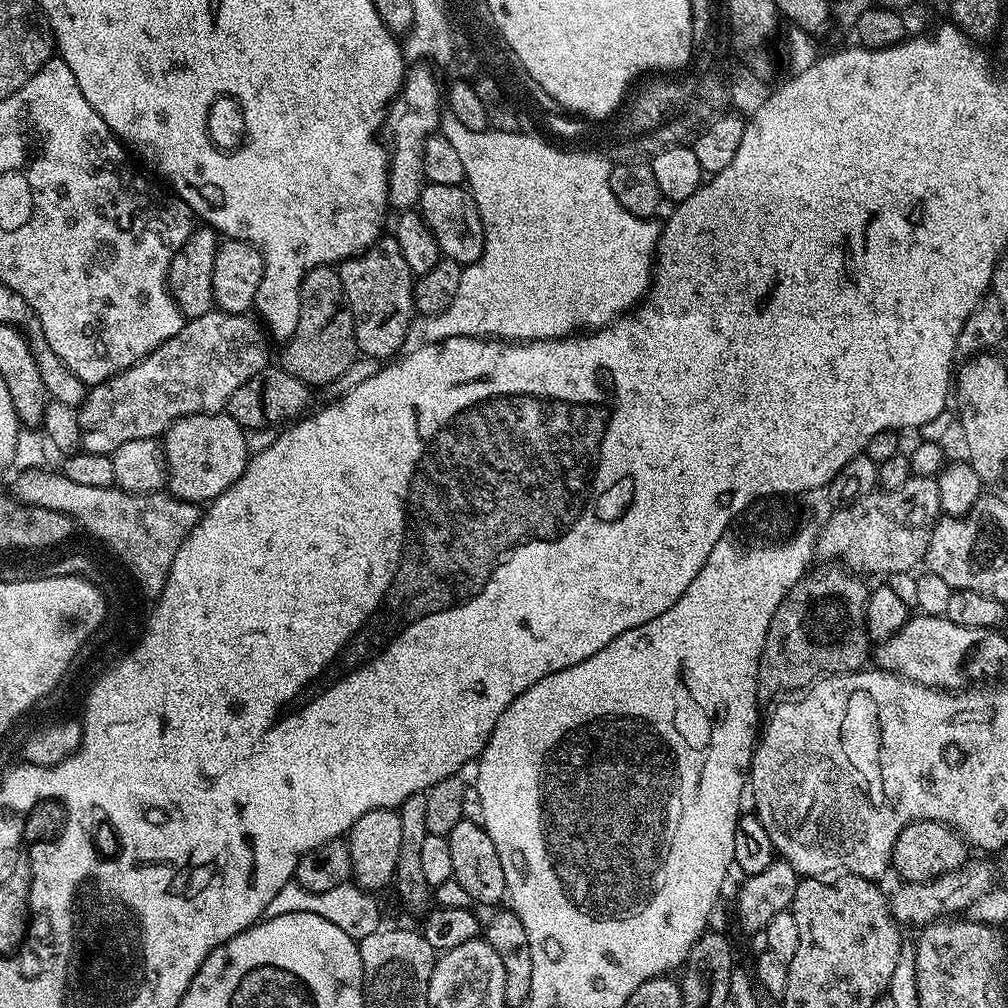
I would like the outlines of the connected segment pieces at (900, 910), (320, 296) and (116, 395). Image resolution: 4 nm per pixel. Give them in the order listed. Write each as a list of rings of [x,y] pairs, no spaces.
[[[969,859],[964,867],[956,872],[942,874],[938,878],[927,880],[921,884],[901,883],[899,885],[901,888],[896,893],[891,893],[890,896],[892,917],[895,918],[897,924],[923,926],[941,918],[955,917],[957,914],[963,913],[974,902],[978,902],[978,898],[993,891],[998,880],[997,865],[993,861],[992,864],[988,861],[991,859],[980,859],[984,860]]]
[[[323,264],[306,274],[300,287],[298,330],[283,345],[282,366],[303,384],[327,386],[335,384],[347,372],[353,371],[358,355],[352,311],[335,267]]]
[[[213,310],[202,314],[202,318],[188,320],[181,332],[155,348],[146,358],[114,374],[106,382],[93,384],[87,389],[86,399],[78,409],[83,451],[111,454],[125,442],[134,442],[134,438],[155,440],[163,437],[175,420],[187,416],[223,413],[227,409],[230,394],[234,394],[234,390],[238,390],[242,382],[254,378],[254,374],[269,367],[267,343],[269,344],[266,332],[259,319],[248,314]]]

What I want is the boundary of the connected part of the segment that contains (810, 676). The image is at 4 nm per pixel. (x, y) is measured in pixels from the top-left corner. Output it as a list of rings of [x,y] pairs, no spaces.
[[[843,566],[820,567],[824,568],[817,567],[809,571],[789,590],[778,610],[774,610],[774,618],[770,618],[770,630],[766,630],[766,642],[762,646],[756,679],[756,695],[761,701],[768,700],[779,692],[795,693],[809,682],[823,680],[826,676],[859,672],[867,665],[864,664],[867,660],[869,663],[870,641],[866,626],[869,585],[864,585],[857,573],[850,572]]]

